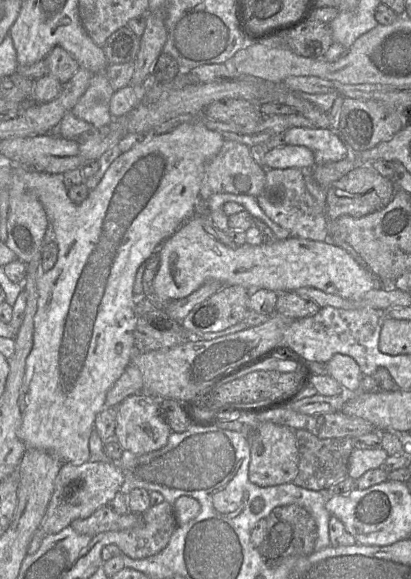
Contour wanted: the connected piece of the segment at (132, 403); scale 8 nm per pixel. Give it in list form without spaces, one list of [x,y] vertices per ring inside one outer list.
[[[134,394],[116,406],[114,438],[134,455],[156,451],[167,443],[171,430],[160,416],[158,399]]]

